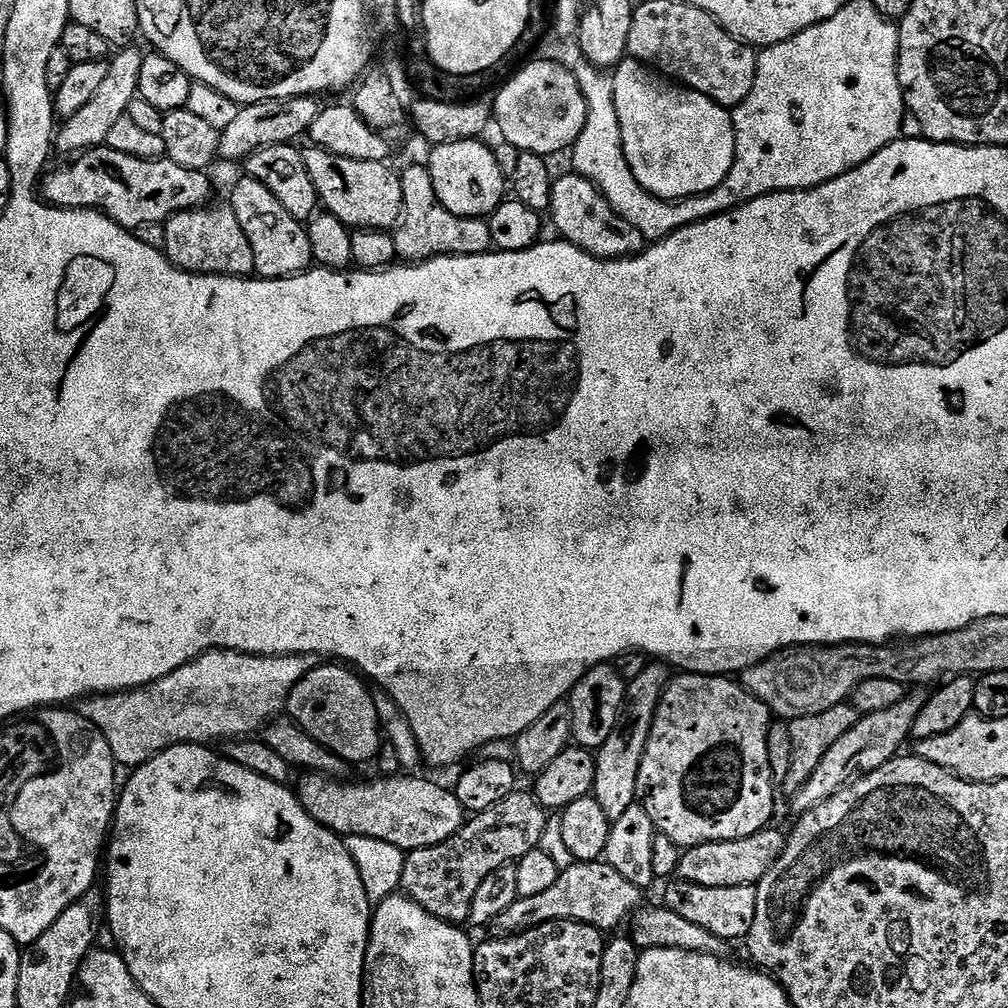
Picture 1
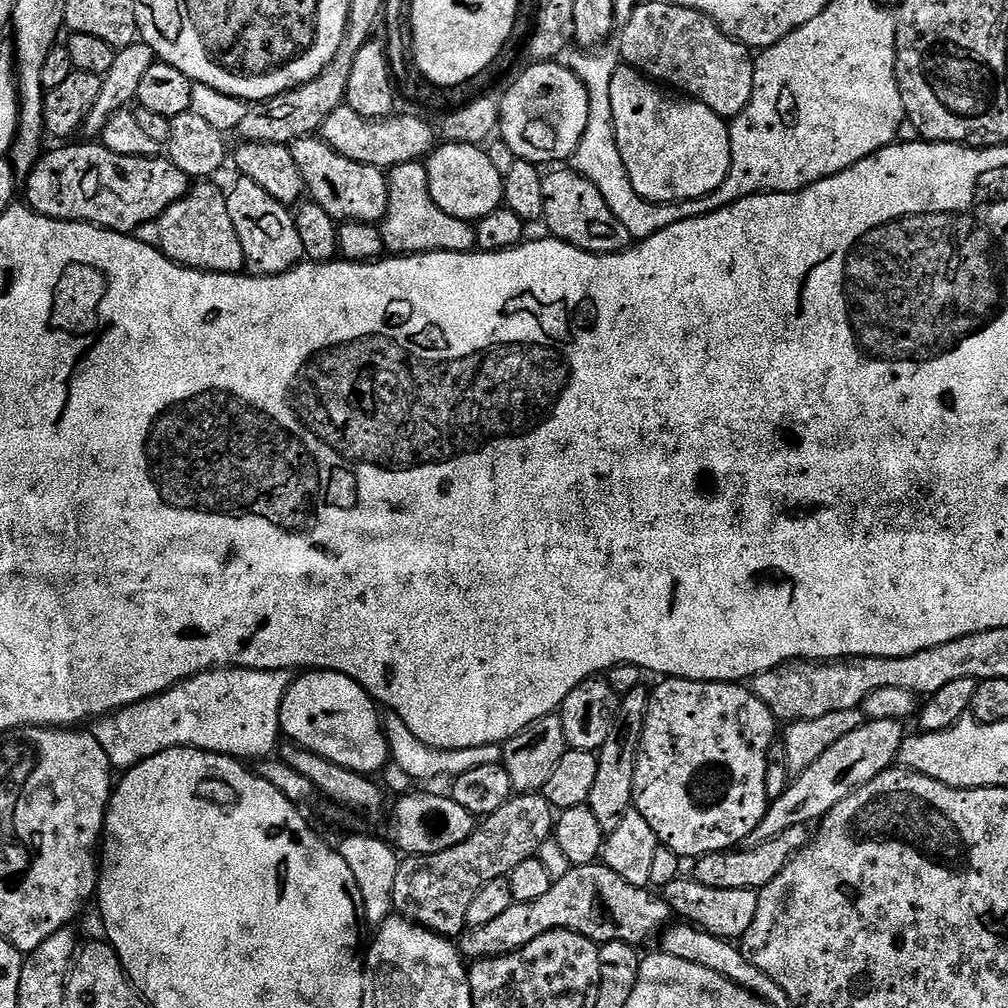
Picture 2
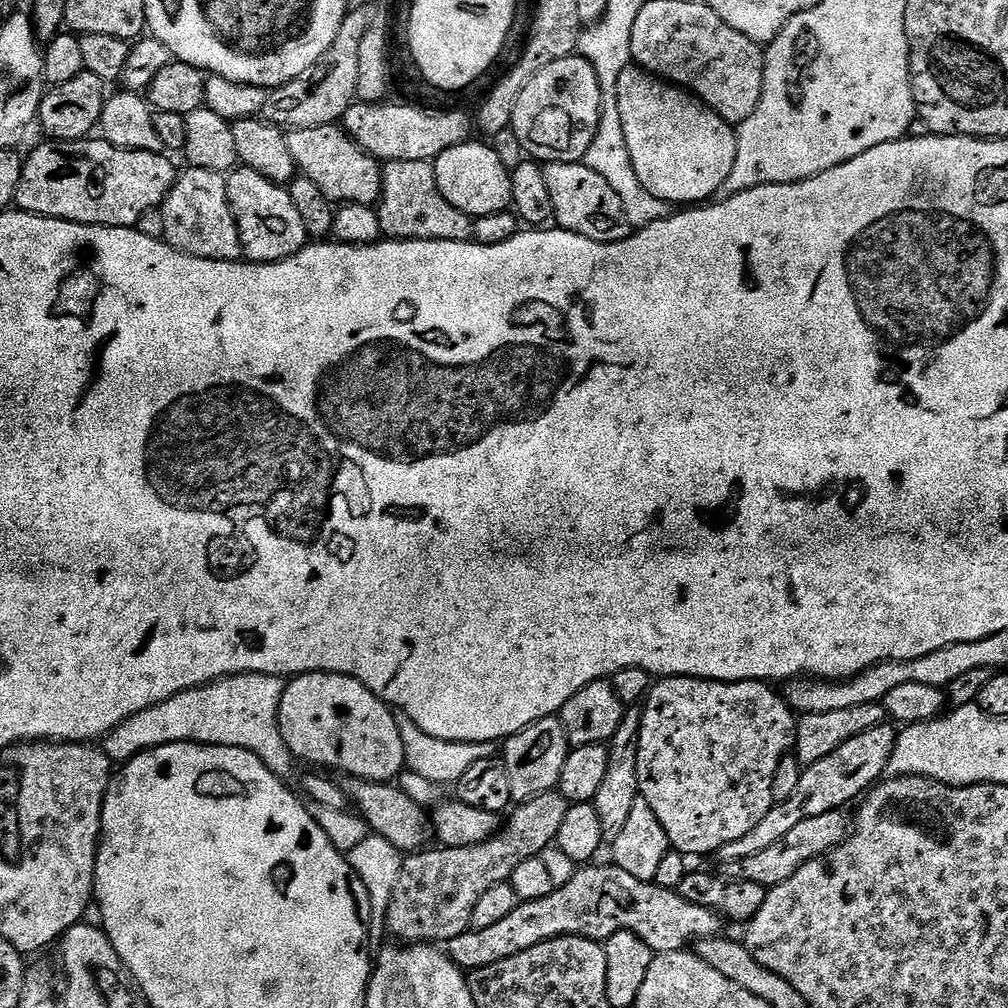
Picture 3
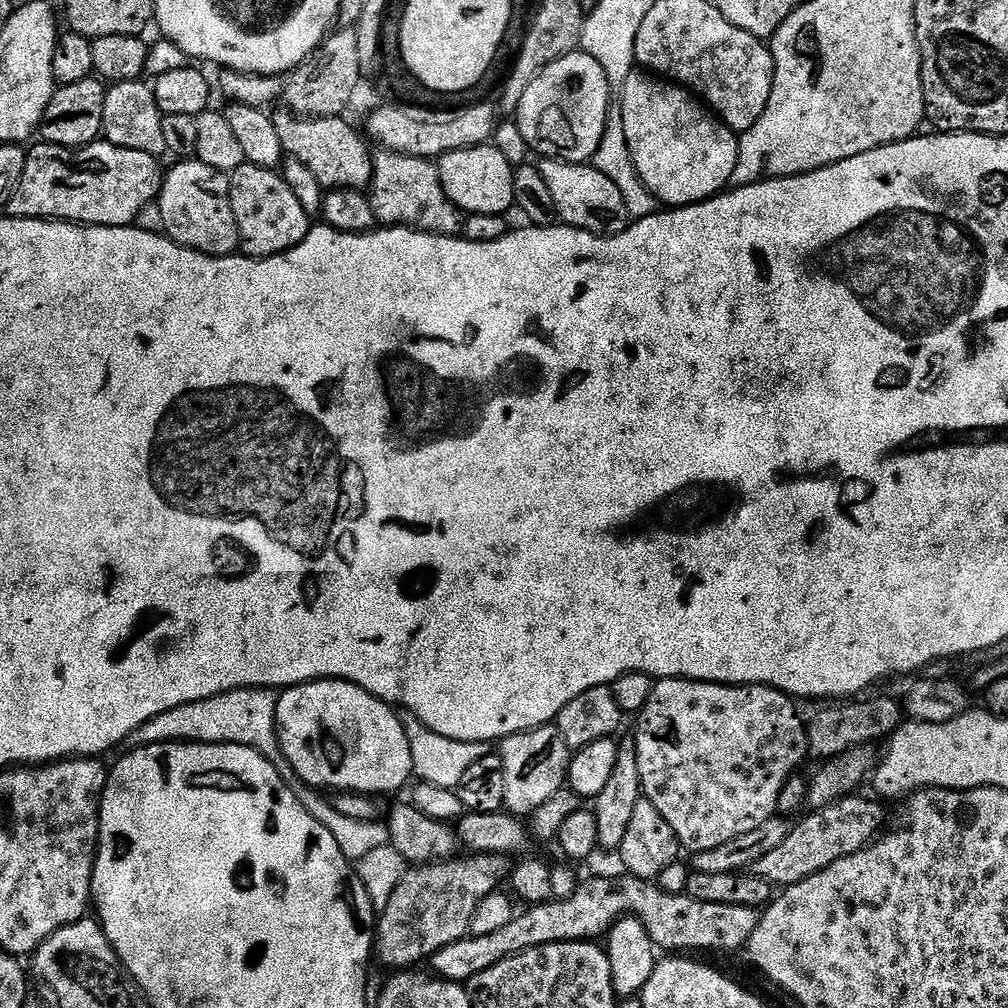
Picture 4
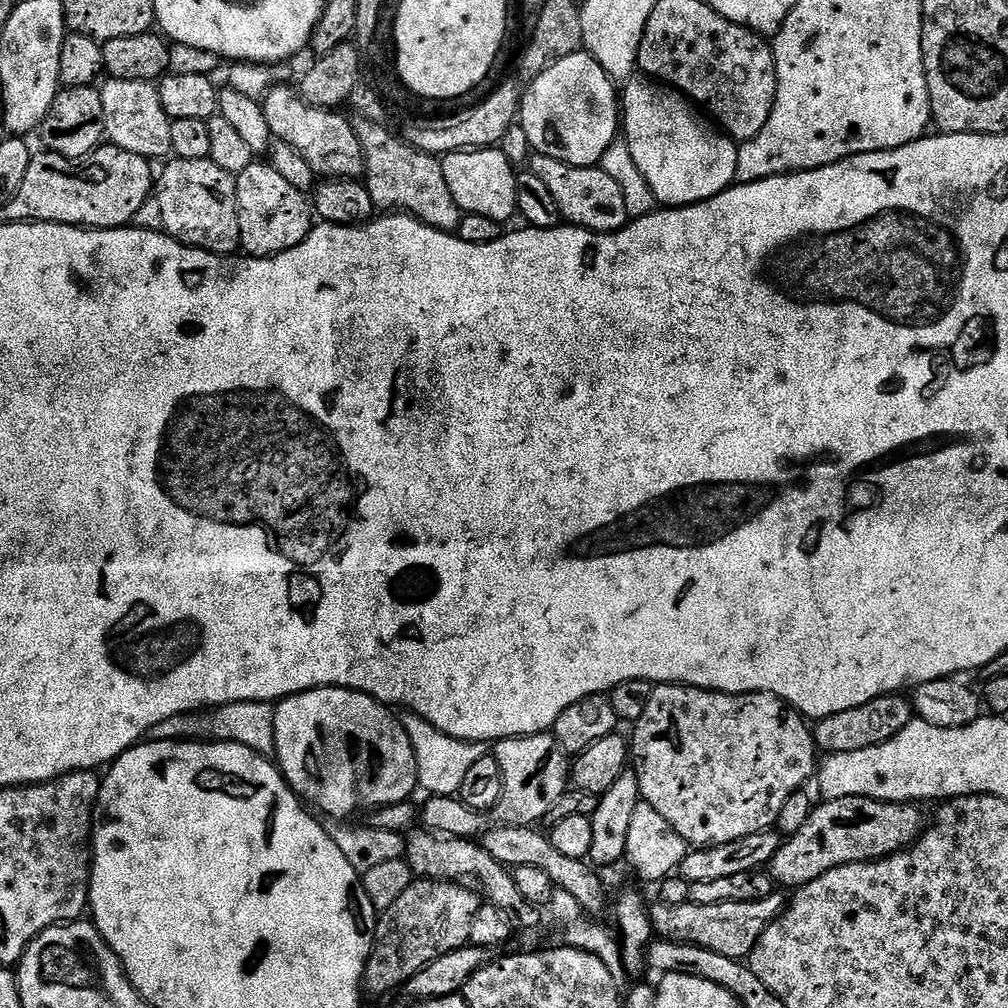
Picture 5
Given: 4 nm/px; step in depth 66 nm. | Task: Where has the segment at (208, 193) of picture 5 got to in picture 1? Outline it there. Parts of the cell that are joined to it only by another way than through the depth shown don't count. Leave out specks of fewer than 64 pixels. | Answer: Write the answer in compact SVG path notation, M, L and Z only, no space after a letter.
M216 203L190 208L186 212L175 212L169 216L164 224L166 242L162 251L173 266L184 272L195 272L197 276L251 277L256 271L254 250L231 203Z

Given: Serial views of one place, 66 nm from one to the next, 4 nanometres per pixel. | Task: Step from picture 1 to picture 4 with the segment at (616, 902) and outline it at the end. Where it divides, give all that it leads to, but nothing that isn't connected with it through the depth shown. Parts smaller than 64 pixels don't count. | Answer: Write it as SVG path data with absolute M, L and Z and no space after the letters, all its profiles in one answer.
M627 874L600 876L597 880L584 880L573 896L565 900L553 898L547 904L525 907L505 928L495 934L469 934L458 942L450 942L450 946L442 946L442 950L435 952L431 958L431 971L438 974L441 980L464 986L470 978L474 978L474 974L482 974L482 970L490 970L490 966L517 956L519 952L567 940L599 941L623 916L635 916L640 920L657 949L664 951L665 948L668 951L665 953L668 954L736 952L739 948L740 951L747 949L750 934L754 934L760 921L760 912L754 908L698 902L687 894L666 894L654 882Z

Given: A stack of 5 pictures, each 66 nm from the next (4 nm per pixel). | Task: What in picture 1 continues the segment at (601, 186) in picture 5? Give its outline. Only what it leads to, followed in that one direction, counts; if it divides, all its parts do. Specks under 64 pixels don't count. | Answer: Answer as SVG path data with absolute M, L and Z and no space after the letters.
M569 174L555 181L552 186L552 207L550 217L552 224L561 232L563 239L576 248L581 248L583 252L588 252L592 256L597 256L600 260L627 260L630 256L637 256L646 247L644 236L637 228L630 226L626 218L622 218L613 212L605 198L603 192L596 185L590 183L584 176Z

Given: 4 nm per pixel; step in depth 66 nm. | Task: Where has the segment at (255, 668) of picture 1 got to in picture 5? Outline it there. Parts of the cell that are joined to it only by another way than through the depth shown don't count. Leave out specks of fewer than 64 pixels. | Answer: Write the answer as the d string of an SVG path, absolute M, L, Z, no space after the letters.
M234 702L233 704L224 704L220 708L201 710L195 714L170 718L166 722L154 726L150 736L153 740L178 740L181 742L196 742L201 738L207 738L212 742L241 744L261 754L272 754L276 751L275 717L276 713L271 703Z

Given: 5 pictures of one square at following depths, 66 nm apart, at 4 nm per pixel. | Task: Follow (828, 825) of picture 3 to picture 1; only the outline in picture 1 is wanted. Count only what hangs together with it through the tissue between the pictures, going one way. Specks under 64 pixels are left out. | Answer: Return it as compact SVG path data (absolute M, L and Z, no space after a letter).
M776 826L763 828L761 832L750 834L746 838L737 840L713 840L706 844L699 844L687 849L680 857L680 865L676 867L676 876L688 884L698 886L753 886L759 884L778 862L784 849L786 836L779 832Z

